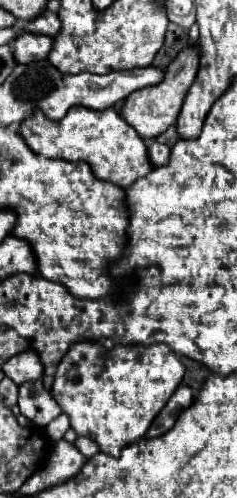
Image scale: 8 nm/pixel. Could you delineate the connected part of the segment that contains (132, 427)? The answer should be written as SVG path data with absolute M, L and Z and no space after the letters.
M77 343L59 363L51 391L57 403L61 405L63 413L69 415L75 433L91 437L99 445L101 453L117 457L125 445L145 435L151 421L165 407L169 397L175 393L175 389L181 385L183 373L185 373L183 363L165 343L157 343L149 347L115 345L113 349L107 349L99 343Z

